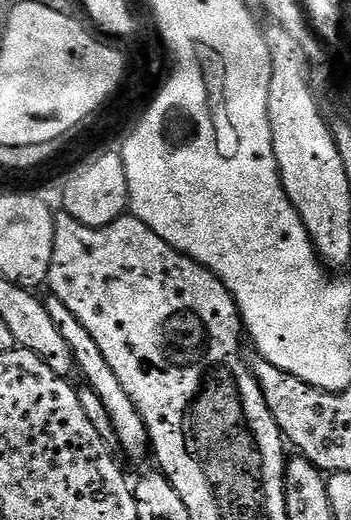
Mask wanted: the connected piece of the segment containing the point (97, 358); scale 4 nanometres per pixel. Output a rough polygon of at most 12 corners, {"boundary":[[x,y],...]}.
{"boundary":[[66,302],[44,305],[74,350],[79,375],[118,430],[120,452],[149,459],[142,416],[90,330]]}

